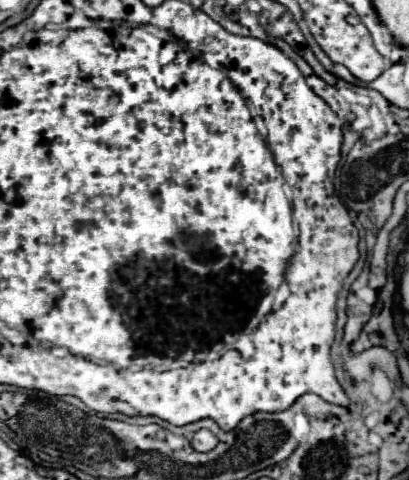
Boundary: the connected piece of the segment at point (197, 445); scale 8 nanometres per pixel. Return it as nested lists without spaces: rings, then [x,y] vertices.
[[[200,429],[200,431],[196,431],[194,437],[192,437],[192,447],[194,447],[196,451],[210,451],[210,449],[214,449],[214,445],[218,445],[218,439],[216,439],[214,433],[208,431],[208,429]]]

